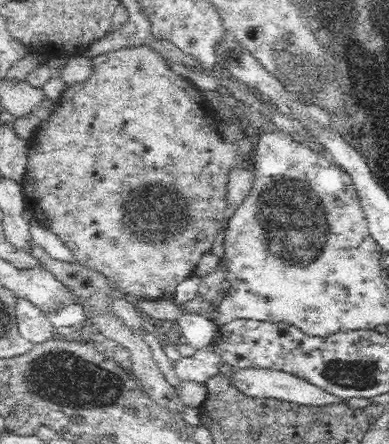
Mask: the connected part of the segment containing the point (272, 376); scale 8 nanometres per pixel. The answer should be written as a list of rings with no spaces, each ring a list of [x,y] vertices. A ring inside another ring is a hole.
[[[232,369],[232,380],[238,390],[255,398],[281,399],[304,406],[323,406],[343,401],[328,390],[275,369]]]

